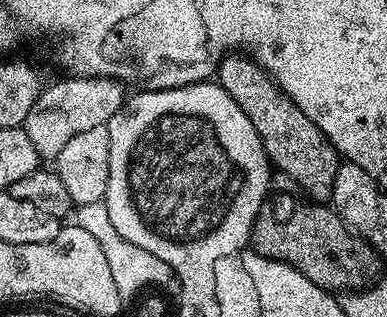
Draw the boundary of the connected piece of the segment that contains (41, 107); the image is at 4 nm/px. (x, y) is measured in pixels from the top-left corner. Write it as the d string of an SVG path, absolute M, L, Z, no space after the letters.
M69 75L68 80L60 80L57 84L41 87L40 96L30 106L30 114L26 114L22 125L26 134L30 134L30 142L34 142L34 150L38 150L41 161L55 161L56 155L74 138L74 134L82 134L82 130L90 130L94 126L107 125L108 119L124 105L126 99L125 85L109 76L77 76Z

